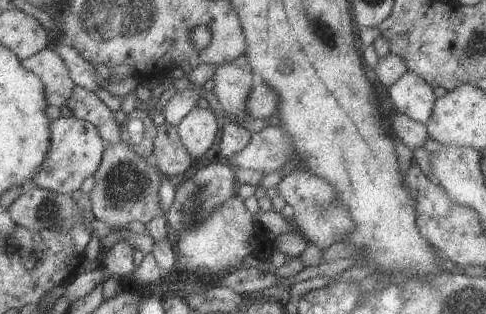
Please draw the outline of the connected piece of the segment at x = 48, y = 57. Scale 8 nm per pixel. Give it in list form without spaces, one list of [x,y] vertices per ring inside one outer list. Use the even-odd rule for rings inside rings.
[[[44,48],[41,52],[23,59],[21,64],[29,72],[39,76],[49,105],[61,107],[71,98],[76,84],[71,80],[67,65],[55,49]]]

